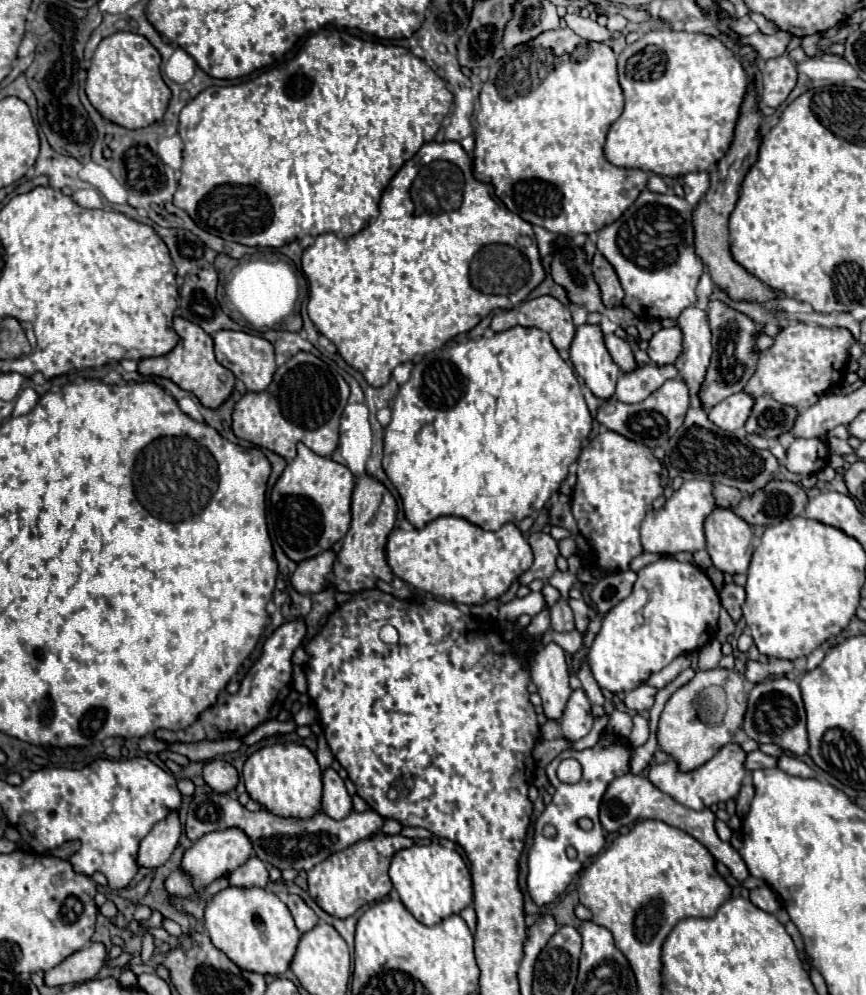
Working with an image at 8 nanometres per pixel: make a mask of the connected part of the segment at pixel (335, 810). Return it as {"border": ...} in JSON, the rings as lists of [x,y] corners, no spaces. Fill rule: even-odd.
{"border":[[[327,769],[323,773],[323,803],[321,803],[321,811],[325,815],[329,815],[331,819],[345,819],[351,811],[351,797],[345,789],[343,779],[333,771]]]}

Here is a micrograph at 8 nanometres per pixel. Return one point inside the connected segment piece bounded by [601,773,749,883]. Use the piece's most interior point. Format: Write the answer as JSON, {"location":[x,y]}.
{"location":[631,797]}

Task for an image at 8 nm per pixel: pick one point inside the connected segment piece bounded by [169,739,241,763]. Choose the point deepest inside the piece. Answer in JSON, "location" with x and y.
{"location":[205,751]}

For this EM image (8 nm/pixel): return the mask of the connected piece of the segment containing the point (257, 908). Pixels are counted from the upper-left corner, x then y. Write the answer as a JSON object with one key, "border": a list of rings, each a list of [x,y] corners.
{"border":[[[227,887],[217,893],[207,903],[205,927],[213,945],[221,949],[237,967],[259,975],[283,975],[291,967],[291,959],[301,939],[285,903],[281,903],[275,893],[257,887]]]}

